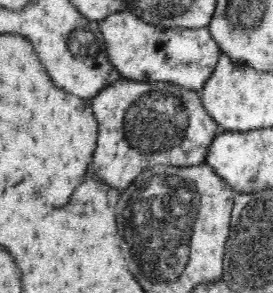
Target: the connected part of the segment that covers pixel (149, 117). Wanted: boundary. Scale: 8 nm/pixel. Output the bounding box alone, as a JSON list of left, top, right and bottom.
[89,77,219,188]

